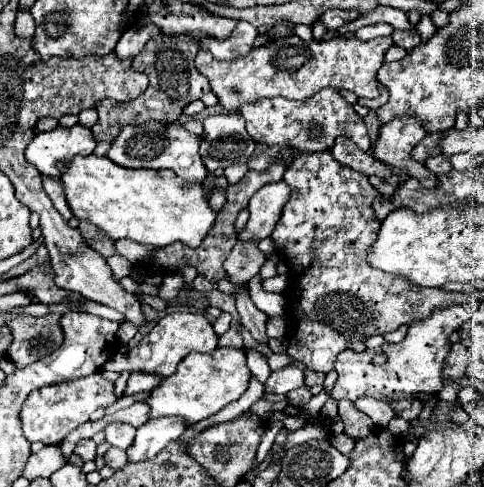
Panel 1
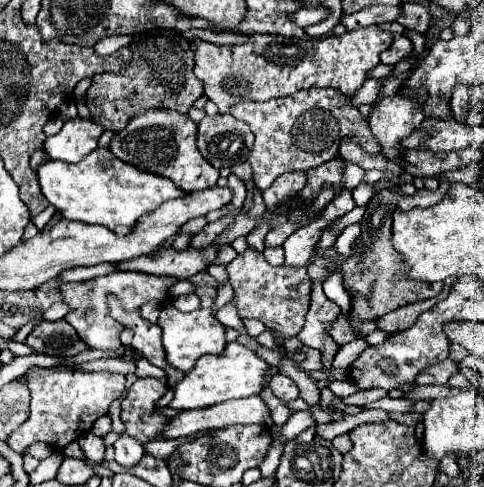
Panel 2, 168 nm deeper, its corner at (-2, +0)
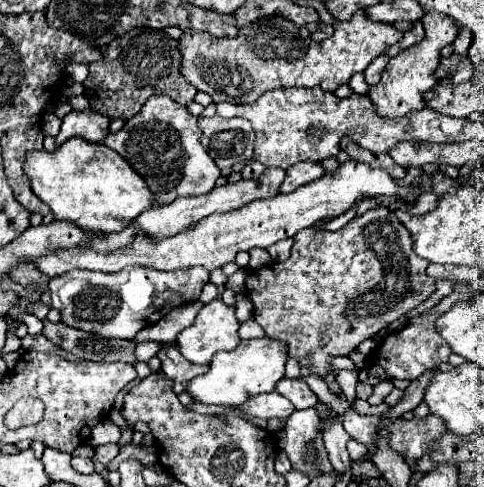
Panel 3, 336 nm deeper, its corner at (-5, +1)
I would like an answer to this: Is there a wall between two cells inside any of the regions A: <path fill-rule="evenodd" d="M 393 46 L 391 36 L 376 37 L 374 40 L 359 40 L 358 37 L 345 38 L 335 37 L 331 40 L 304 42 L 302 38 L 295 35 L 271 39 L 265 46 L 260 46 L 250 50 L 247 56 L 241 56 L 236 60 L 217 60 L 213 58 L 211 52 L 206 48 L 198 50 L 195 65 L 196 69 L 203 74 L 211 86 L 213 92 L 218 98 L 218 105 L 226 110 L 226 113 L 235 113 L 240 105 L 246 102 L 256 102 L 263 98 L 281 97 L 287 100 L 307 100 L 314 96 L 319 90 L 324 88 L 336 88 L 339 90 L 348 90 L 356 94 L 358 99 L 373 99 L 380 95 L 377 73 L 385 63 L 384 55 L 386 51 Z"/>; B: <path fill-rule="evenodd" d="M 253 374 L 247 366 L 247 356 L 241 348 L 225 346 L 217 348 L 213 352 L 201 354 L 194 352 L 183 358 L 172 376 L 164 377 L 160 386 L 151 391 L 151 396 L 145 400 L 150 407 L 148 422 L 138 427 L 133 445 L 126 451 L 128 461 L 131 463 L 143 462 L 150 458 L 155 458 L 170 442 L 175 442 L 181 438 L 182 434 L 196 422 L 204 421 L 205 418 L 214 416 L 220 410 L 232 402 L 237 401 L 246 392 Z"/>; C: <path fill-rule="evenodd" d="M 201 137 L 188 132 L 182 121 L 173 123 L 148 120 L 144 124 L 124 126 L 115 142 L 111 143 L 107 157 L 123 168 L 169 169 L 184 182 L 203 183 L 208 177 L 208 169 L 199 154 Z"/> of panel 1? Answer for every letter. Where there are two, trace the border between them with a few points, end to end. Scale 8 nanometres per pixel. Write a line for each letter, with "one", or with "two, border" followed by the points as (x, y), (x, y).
A: one
B: two, border (150, 419), (152, 417), (174, 415), (180, 416), (188, 425)
C: one

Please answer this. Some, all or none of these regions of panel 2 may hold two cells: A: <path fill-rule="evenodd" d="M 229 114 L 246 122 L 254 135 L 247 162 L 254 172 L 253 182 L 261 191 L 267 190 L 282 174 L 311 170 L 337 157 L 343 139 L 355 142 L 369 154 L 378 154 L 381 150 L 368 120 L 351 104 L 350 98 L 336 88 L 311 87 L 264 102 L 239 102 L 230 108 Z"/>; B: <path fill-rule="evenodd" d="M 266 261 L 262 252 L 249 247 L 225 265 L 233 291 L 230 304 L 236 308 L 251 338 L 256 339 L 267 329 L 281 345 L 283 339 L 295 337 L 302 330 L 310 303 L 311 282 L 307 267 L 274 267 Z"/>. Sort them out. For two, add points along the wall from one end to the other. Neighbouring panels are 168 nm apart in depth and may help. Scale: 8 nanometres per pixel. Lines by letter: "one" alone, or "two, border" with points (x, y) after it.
A: one
B: two, border (242, 319), (244, 317), (256, 318), (265, 328)

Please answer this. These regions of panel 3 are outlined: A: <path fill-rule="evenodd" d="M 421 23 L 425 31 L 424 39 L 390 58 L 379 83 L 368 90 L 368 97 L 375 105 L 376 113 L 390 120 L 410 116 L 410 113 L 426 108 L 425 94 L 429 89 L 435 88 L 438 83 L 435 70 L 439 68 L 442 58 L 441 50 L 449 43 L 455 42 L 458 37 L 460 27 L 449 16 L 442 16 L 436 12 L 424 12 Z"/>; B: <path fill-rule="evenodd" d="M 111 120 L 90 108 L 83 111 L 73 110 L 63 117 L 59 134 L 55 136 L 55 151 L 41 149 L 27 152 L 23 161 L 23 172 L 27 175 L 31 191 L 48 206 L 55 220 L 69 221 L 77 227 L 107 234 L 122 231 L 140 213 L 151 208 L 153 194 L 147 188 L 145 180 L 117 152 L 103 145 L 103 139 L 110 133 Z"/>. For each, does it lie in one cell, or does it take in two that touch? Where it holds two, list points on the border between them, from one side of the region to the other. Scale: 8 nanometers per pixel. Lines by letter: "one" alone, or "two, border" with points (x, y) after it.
A: one
B: two, border (101, 142), (91, 142), (78, 135), (74, 135), (57, 146)

